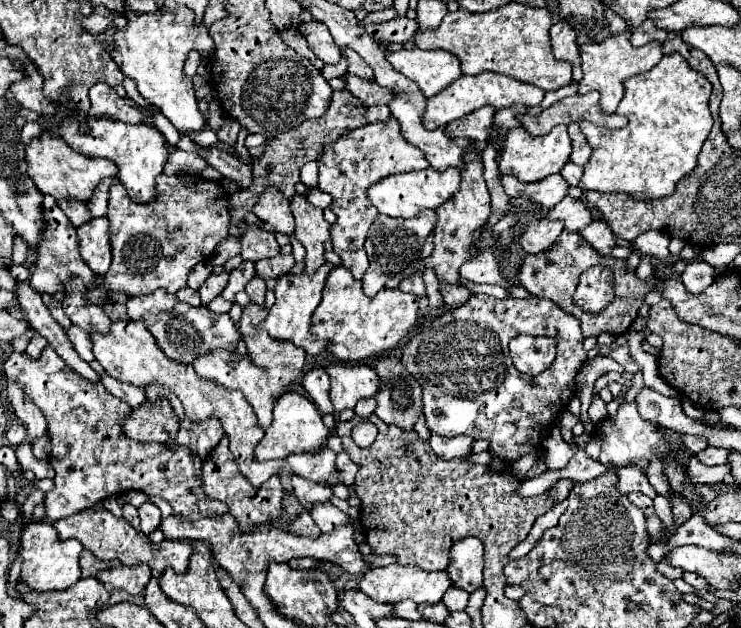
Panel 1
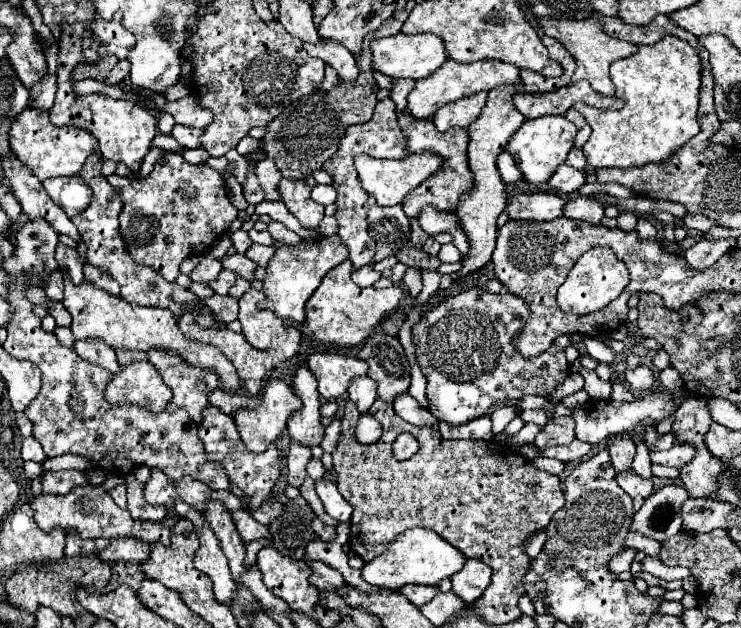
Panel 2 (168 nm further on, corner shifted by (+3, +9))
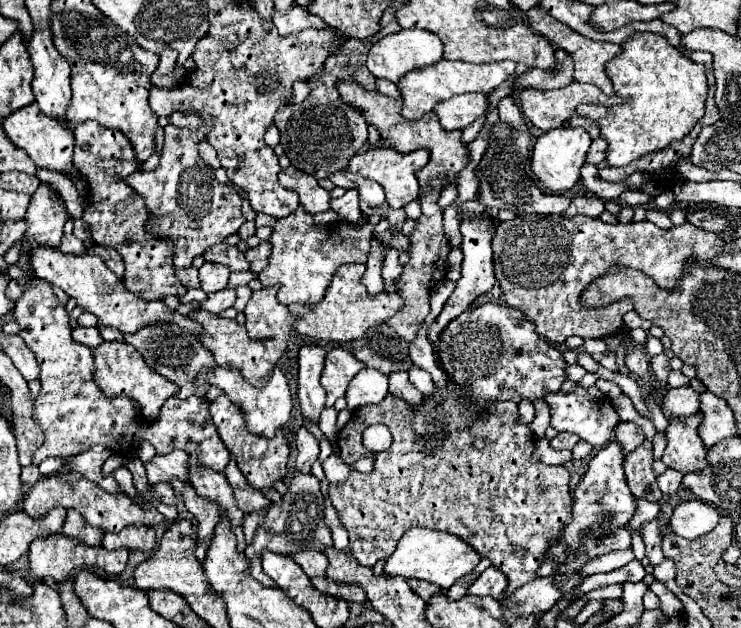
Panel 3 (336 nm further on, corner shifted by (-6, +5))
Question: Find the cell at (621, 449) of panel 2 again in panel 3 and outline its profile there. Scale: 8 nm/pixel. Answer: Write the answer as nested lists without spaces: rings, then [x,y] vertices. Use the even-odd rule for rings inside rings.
[[[622,422],[616,424],[616,440],[622,444],[624,452],[632,452],[636,446],[640,446],[644,442],[644,432],[636,422]]]

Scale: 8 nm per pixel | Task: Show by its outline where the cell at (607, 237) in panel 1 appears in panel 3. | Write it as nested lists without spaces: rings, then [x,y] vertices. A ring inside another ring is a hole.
[[[576,196],[572,198],[570,206],[566,208],[566,216],[578,216],[578,214],[586,214],[592,218],[598,218],[604,212],[604,202],[596,196]]]

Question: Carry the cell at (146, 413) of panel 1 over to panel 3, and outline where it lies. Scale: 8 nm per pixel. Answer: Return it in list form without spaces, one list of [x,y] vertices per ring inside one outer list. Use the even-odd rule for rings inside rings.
[[[102,342],[100,348],[94,348],[94,380],[98,388],[106,396],[126,396],[134,398],[142,406],[142,414],[148,416],[148,420],[154,420],[162,408],[162,404],[178,392],[176,384],[160,376],[156,370],[148,368],[144,364],[144,358],[126,342]]]

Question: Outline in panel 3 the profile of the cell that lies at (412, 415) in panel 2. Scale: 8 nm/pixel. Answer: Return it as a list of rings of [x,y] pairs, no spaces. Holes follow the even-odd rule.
[[[392,372],[392,376],[388,376],[388,392],[404,398],[412,406],[420,406],[422,402],[422,392],[414,388],[406,372]]]

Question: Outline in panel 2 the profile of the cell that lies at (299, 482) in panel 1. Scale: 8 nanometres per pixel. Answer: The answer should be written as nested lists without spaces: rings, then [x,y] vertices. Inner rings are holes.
[[[291,442],[289,446],[289,456],[287,456],[287,468],[289,468],[289,484],[295,486],[295,488],[301,488],[303,480],[309,476],[307,474],[307,464],[311,460],[311,450],[301,446],[301,444],[295,444]]]

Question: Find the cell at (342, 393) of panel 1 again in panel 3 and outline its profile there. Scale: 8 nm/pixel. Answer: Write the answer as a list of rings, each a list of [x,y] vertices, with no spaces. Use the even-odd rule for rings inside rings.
[[[334,348],[326,356],[324,372],[322,372],[322,386],[326,390],[326,406],[334,406],[338,398],[346,394],[350,380],[364,368],[352,352],[344,348]]]

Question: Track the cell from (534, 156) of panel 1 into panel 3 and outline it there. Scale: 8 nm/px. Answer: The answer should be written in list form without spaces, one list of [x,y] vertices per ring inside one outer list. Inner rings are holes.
[[[556,128],[544,132],[532,150],[532,172],[538,176],[544,188],[552,192],[570,190],[580,180],[580,168],[586,162],[590,142],[592,140],[584,128]]]

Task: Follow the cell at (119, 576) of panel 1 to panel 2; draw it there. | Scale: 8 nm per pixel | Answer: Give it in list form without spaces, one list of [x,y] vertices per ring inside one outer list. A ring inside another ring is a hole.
[[[119,538],[111,540],[109,548],[99,552],[99,558],[103,562],[131,562],[131,564],[143,564],[151,552],[151,546],[147,542],[135,540],[135,538]]]

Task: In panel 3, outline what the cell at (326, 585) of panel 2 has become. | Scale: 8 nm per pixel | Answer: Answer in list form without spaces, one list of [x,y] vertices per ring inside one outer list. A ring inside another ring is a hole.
[[[304,550],[304,552],[296,552],[292,554],[292,560],[296,564],[302,566],[302,570],[314,578],[314,576],[322,576],[326,566],[328,566],[328,560],[326,556],[320,552],[320,550]]]

